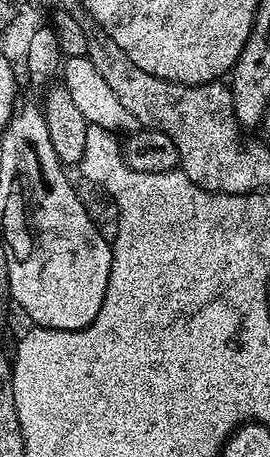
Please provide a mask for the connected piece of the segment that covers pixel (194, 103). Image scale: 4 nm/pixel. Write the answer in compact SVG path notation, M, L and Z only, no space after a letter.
M123 48L118 53L122 53L122 61L126 61L126 65L118 65L114 73L110 73L110 69L102 69L102 65L94 66L139 126L172 133L170 139L177 147L180 171L202 190L218 194L246 194L244 189L230 189L230 165L238 161L238 153L246 153L246 149L250 149L250 139L240 139L242 127L235 117L229 86L219 80L184 85L160 79L132 63Z

